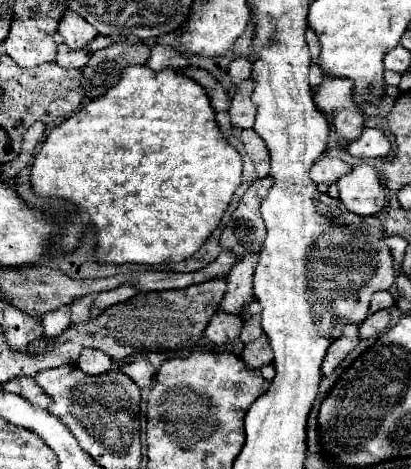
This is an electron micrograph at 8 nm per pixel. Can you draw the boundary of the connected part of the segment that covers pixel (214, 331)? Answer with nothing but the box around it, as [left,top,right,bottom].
[204,311,242,345]

